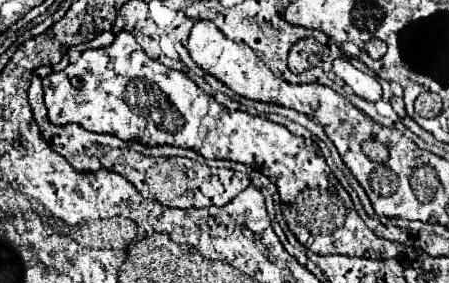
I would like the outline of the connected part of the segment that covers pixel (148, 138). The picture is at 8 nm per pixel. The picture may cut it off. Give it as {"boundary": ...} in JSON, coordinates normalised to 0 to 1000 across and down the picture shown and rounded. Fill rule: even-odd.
{"boundary":[[[267,113],[258,127],[258,141],[249,148],[249,163],[241,170],[223,170],[223,177],[192,177],[183,184],[183,198],[174,205],[169,226],[151,226],[138,254],[125,254],[125,261],[111,261],[98,276],[98,360],[102,360],[102,382],[107,382],[107,417],[116,438],[125,445],[143,445],[143,438],[174,438],[200,466],[218,466],[218,473],[249,473],[249,481],[263,481],[272,495],[298,495],[298,502],[316,502],[321,516],[365,516],[365,509],[379,509],[379,516],[401,516],[401,523],[423,523],[441,544],[450,544],[454,558],[499,558],[499,565],[521,565],[521,572],[539,572],[548,587],[561,587],[570,594],[575,608],[584,608],[588,622],[601,629],[601,643],[615,650],[619,664],[619,686],[624,686],[624,707],[628,707],[628,756],[633,756],[633,777],[646,806],[646,820],[655,820],[655,834],[664,841],[664,855],[673,869],[682,869],[686,883],[695,883],[699,898],[713,898],[713,905],[731,905],[731,898],[766,898],[766,905],[802,905],[802,912],[833,912],[833,919],[851,919],[851,883],[855,883],[855,855],[846,841],[837,841],[833,827],[824,827],[824,813],[815,806],[811,777],[797,763],[797,749],[788,742],[788,721],[775,693],[775,678],[757,657],[757,643],[748,636],[748,622],[739,615],[739,601],[726,587],[722,572],[722,551],[717,551],[717,530],[708,523],[708,509],[699,509],[695,495],[682,495],[682,488],[668,488],[668,481],[655,481],[637,445],[624,445],[624,438],[610,438],[592,417],[579,417],[579,410],[557,410],[548,396],[535,396],[535,389],[503,389],[494,367],[486,367],[468,332],[459,332],[450,311],[441,311],[414,261],[405,254],[392,254],[392,247],[379,247],[370,240],[365,226],[352,226],[347,212],[330,205],[325,184],[312,170],[312,155],[303,148],[303,134],[290,120],[290,113]],[[174,283],[187,283],[187,297],[178,304]]]}

